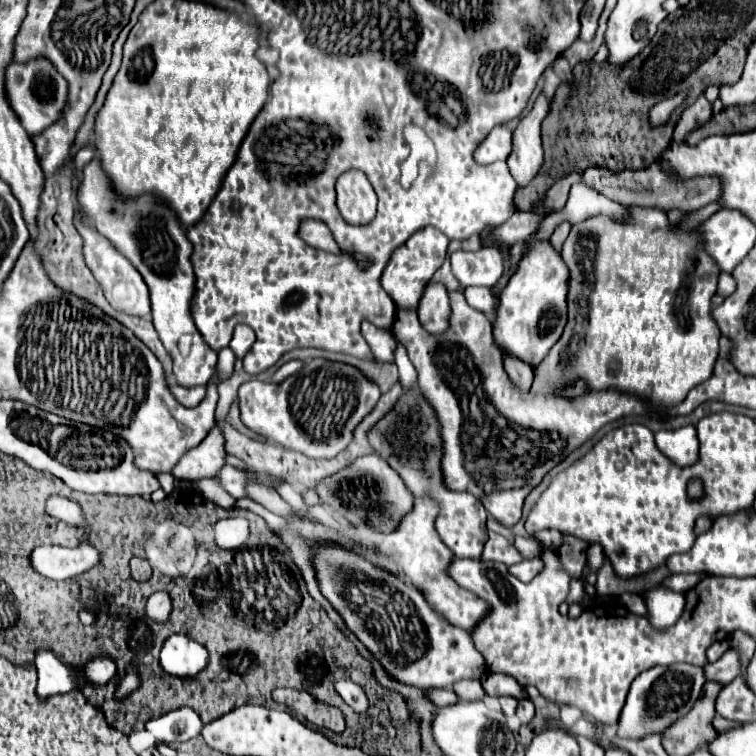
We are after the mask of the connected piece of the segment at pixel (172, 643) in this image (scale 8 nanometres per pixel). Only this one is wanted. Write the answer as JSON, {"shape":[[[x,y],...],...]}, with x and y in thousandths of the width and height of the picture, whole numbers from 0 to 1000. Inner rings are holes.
{"shape":[[[230,839],[217,849],[212,878],[228,894],[257,894],[275,877],[275,861],[243,839]]]}

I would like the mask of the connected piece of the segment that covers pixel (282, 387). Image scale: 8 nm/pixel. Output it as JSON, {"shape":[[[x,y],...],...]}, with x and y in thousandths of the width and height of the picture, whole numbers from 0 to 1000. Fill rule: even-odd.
{"shape":[[[413,476],[410,487],[399,487],[373,508],[333,503],[315,513],[315,537],[323,563],[407,606],[444,606],[458,595],[471,563],[495,542],[500,526],[500,511],[487,505],[476,489],[434,476]]]}

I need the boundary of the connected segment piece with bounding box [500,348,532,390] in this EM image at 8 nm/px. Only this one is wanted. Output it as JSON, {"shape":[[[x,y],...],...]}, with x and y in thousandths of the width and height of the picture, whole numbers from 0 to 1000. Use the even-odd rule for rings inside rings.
{"shape":[[[661,460],[664,466],[664,479],[667,479],[667,489],[675,497],[675,503],[680,508],[685,508],[690,516],[698,516],[704,511],[704,487],[701,481],[690,479],[688,474],[677,471],[675,466],[669,466],[667,460]]]}

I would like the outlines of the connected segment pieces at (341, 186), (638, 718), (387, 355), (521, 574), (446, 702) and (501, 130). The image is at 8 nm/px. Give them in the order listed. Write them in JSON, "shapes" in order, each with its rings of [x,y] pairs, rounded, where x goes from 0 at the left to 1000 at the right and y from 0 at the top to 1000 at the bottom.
{"shapes":[[[[458,225],[444,241],[447,278],[463,296],[484,296],[497,283],[497,254],[476,225]]],[[[889,878],[889,881],[868,881],[849,889],[833,907],[828,934],[820,944],[820,955],[815,960],[815,971],[823,976],[852,976],[857,971],[878,968],[889,955],[907,947],[918,929],[923,926],[931,907],[931,884],[915,878]]],[[[481,423],[479,426],[479,444],[492,460],[492,468],[500,471],[508,479],[521,479],[521,463],[524,463],[524,450],[516,439],[508,439],[497,434],[492,426]]],[[[714,738],[693,741],[693,743],[688,743],[688,746],[675,749],[672,754],[680,757],[680,762],[683,762],[688,770],[701,770],[709,759],[714,759],[714,754],[717,754],[717,741],[714,741]]],[[[569,910],[563,913],[563,923],[574,934],[595,934],[603,929],[603,918],[595,910]]],[[[656,167],[630,196],[627,212],[632,217],[651,217],[659,212],[669,212],[675,198],[677,198],[677,175],[667,167]]]]}

